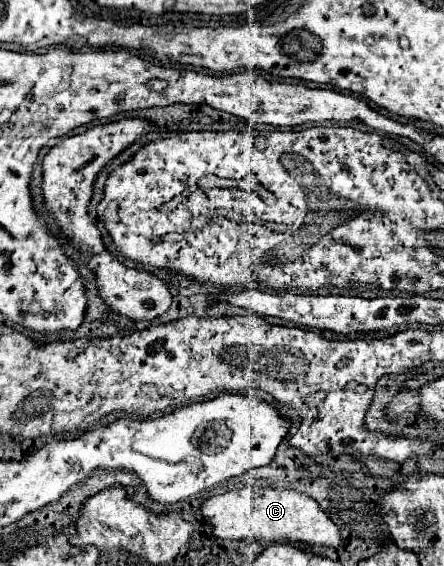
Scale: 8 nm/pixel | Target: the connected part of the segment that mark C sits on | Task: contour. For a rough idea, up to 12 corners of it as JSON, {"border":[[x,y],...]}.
{"border":[[243,487],[201,505],[219,539],[341,545],[311,497]]}

